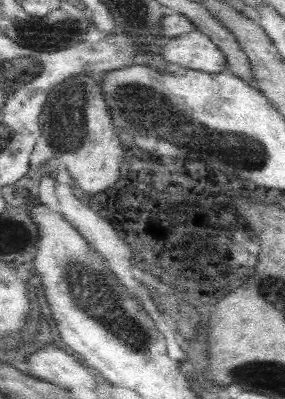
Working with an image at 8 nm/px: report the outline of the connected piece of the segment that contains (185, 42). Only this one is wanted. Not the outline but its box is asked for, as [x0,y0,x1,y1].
[161,29,227,73]

